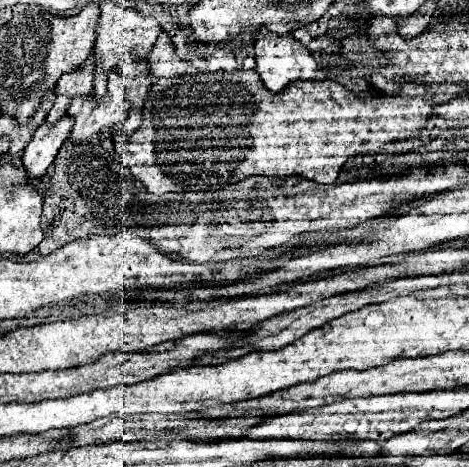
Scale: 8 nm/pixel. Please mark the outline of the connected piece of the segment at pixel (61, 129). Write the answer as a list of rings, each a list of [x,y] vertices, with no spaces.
[[[61,117],[55,125],[47,125],[47,121],[45,121],[43,125],[37,127],[33,139],[29,141],[29,145],[25,147],[25,153],[23,153],[23,165],[31,179],[43,177],[47,173],[59,147],[69,137],[71,125],[73,125],[73,121],[69,117]]]

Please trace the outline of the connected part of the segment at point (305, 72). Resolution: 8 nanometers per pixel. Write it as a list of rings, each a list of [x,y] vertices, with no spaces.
[[[261,27],[255,37],[255,61],[257,61],[255,71],[261,75],[265,87],[273,93],[283,91],[289,83],[297,79],[315,79],[315,71],[317,71],[317,63],[313,55],[293,35],[277,35],[271,33],[267,27]]]

